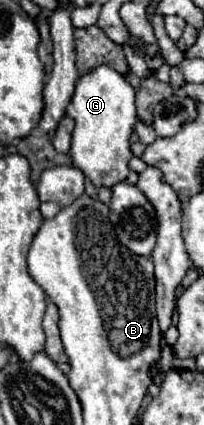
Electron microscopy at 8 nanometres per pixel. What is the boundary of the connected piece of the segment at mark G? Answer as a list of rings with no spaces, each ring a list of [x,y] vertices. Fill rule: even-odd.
[[[100,64],[98,68],[76,80],[72,100],[66,108],[66,114],[74,120],[70,156],[74,166],[80,168],[86,176],[90,176],[98,188],[110,188],[126,180],[126,176],[130,174],[128,160],[132,158],[132,152],[128,140],[138,118],[134,96],[136,94],[132,86],[124,82],[122,74],[118,74],[106,64]]]

